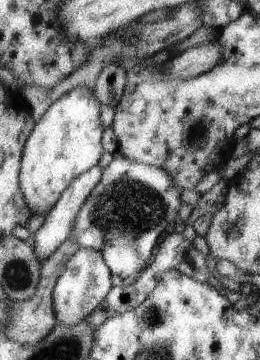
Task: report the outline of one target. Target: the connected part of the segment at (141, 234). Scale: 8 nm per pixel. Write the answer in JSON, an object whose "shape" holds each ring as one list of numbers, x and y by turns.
{"shape":[[119,155,103,168,102,180,76,216,71,238,81,247,100,251,111,273,122,280,136,276,154,254,154,248,159,246,164,230,170,222,178,220,178,208,183,203,180,194,181,190,162,168]]}

